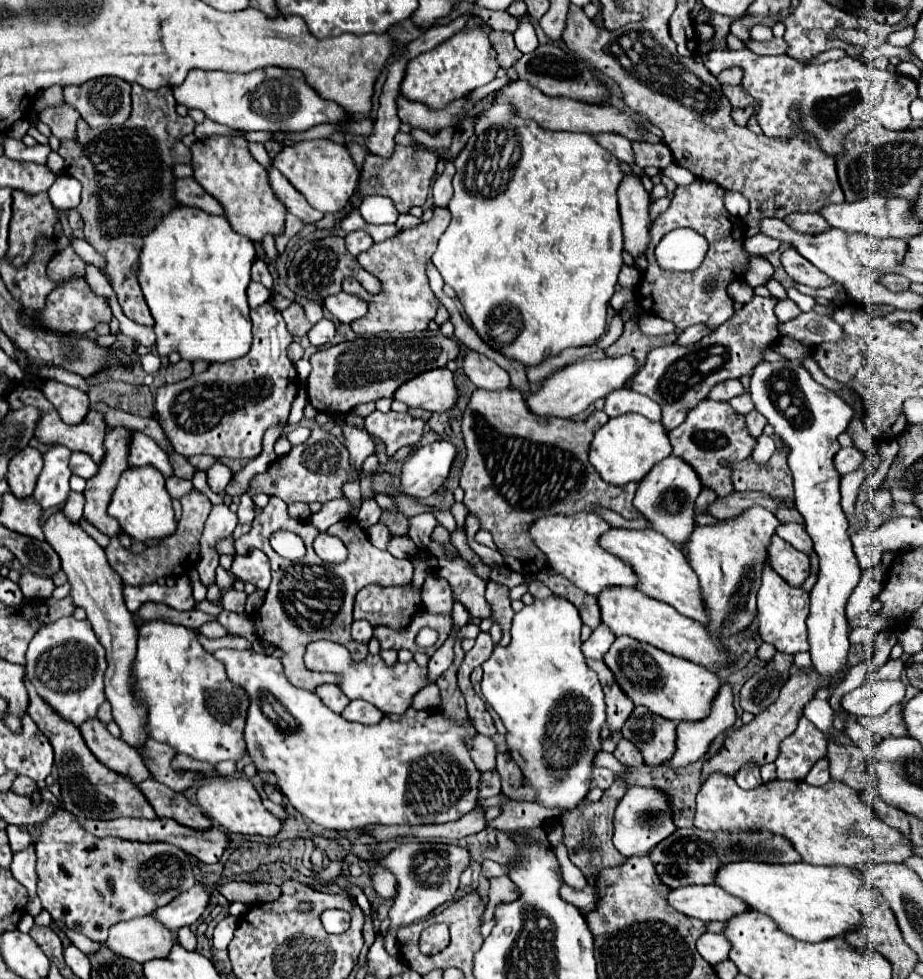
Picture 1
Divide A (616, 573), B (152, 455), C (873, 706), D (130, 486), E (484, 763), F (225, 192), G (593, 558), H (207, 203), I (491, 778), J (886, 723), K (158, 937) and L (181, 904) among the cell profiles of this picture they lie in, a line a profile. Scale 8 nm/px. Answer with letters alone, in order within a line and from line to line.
A G
B
C
D
E
F
H
I
J
K
L

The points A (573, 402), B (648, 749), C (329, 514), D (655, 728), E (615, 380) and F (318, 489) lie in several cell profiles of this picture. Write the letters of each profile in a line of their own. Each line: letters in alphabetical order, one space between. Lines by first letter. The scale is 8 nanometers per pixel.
A E
B D
C
F

